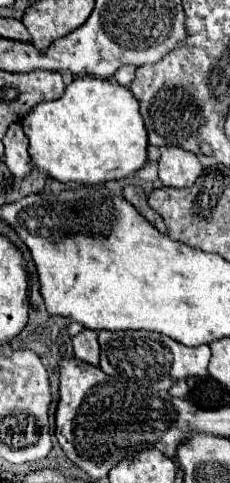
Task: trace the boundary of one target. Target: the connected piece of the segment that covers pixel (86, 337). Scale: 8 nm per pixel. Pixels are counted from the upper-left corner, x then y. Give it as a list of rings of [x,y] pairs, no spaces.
[[[84,328],[76,336],[72,336],[72,344],[74,344],[74,356],[78,360],[84,360],[84,362],[88,362],[92,366],[98,364],[100,346],[98,346],[98,332],[96,330]]]

